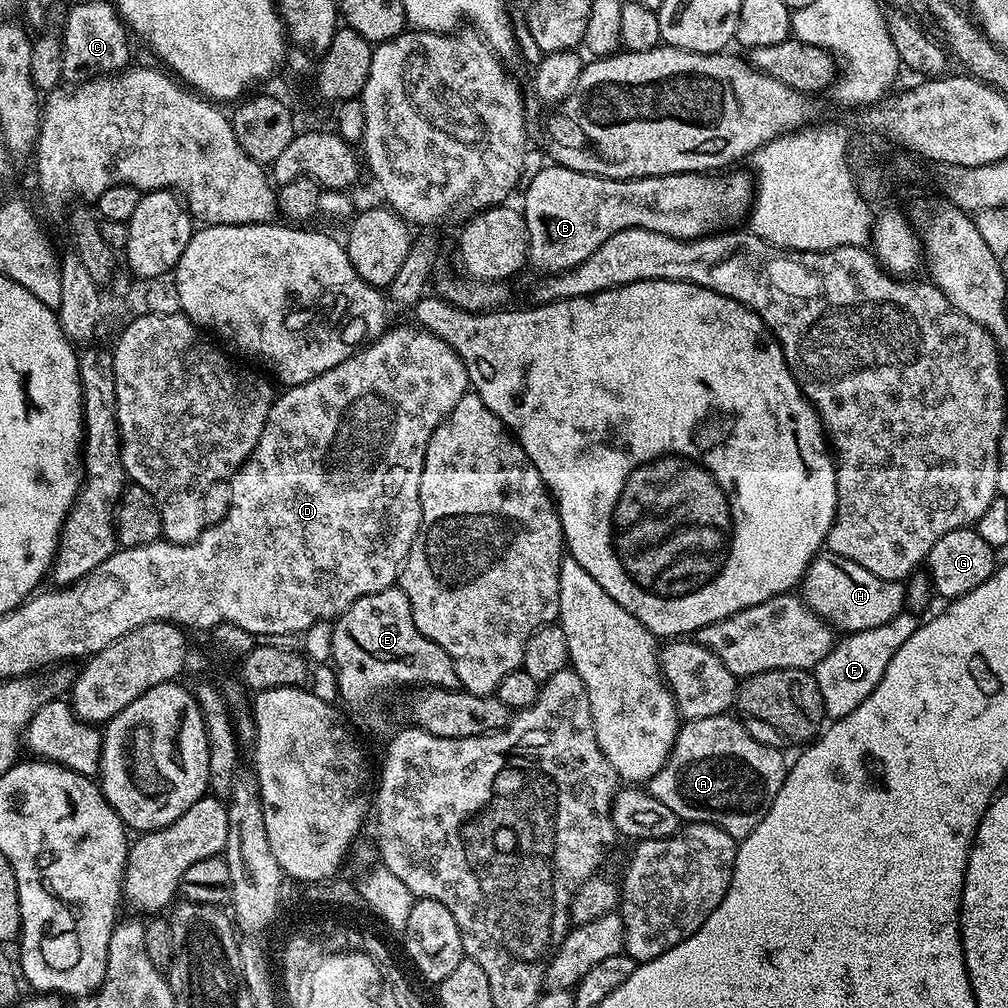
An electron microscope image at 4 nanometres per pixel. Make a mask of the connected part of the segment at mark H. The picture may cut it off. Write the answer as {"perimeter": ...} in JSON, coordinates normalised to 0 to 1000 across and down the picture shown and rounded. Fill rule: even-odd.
{"perimeter":[[[820,546],[814,547],[813,551],[809,552],[804,558],[804,562],[798,567],[797,583],[796,594],[804,601],[804,605],[808,605],[808,609],[812,609],[820,619],[824,619],[826,624],[837,629],[875,621],[899,603],[899,583],[894,576],[871,573],[871,569],[863,569],[859,562],[851,562],[851,558],[843,558],[843,554],[835,554]]]}

